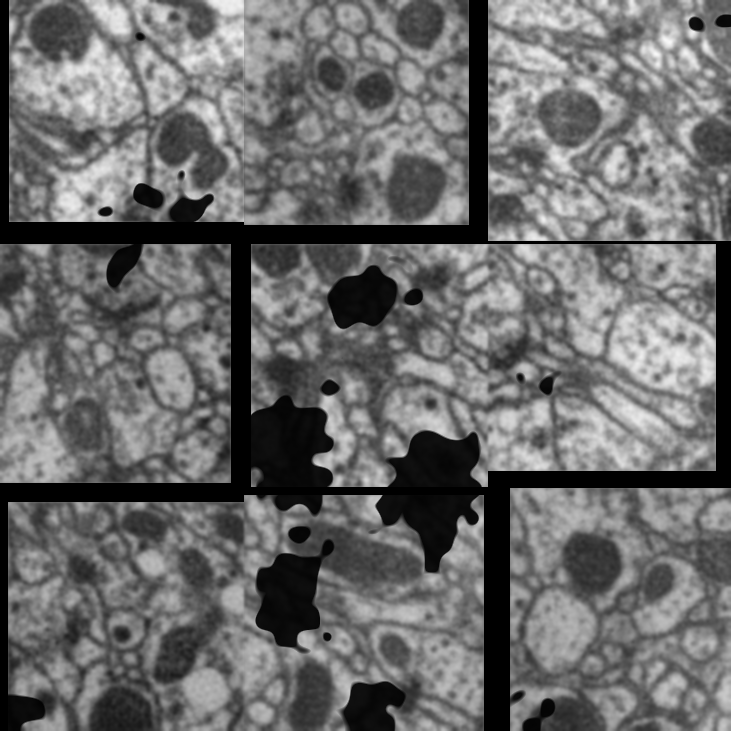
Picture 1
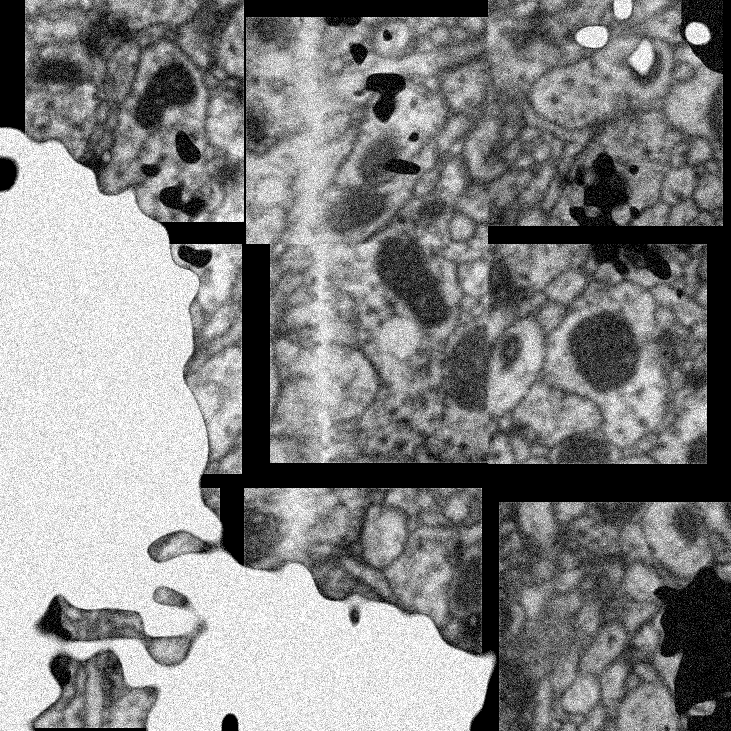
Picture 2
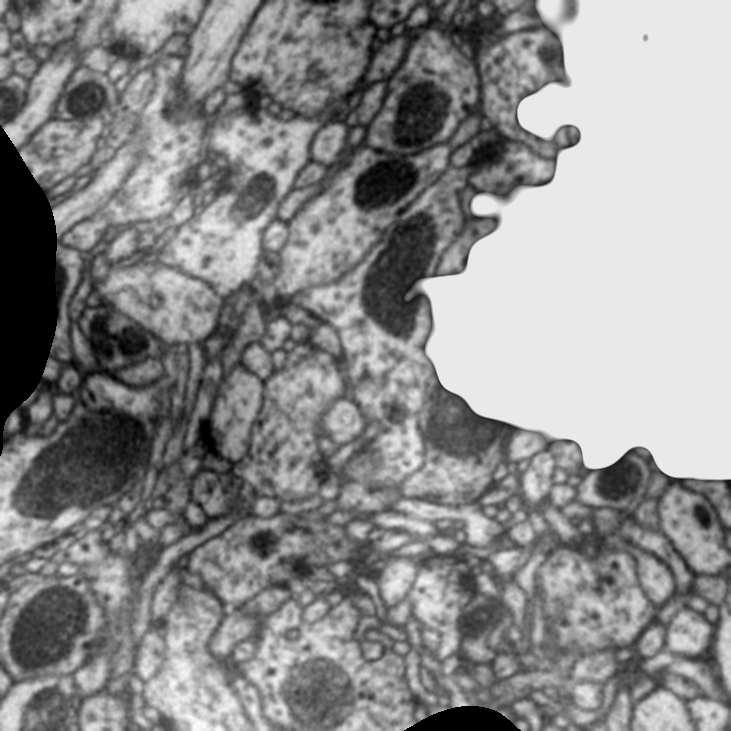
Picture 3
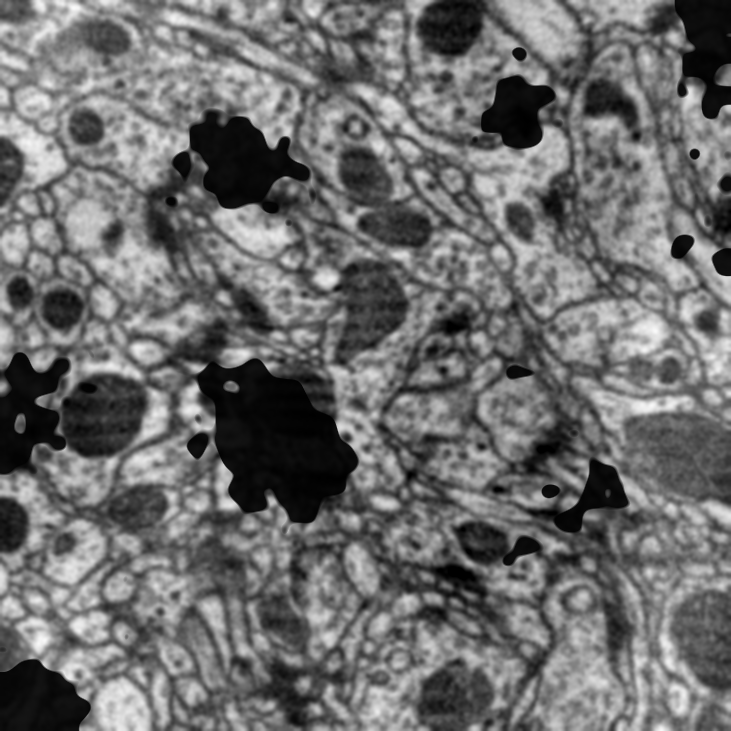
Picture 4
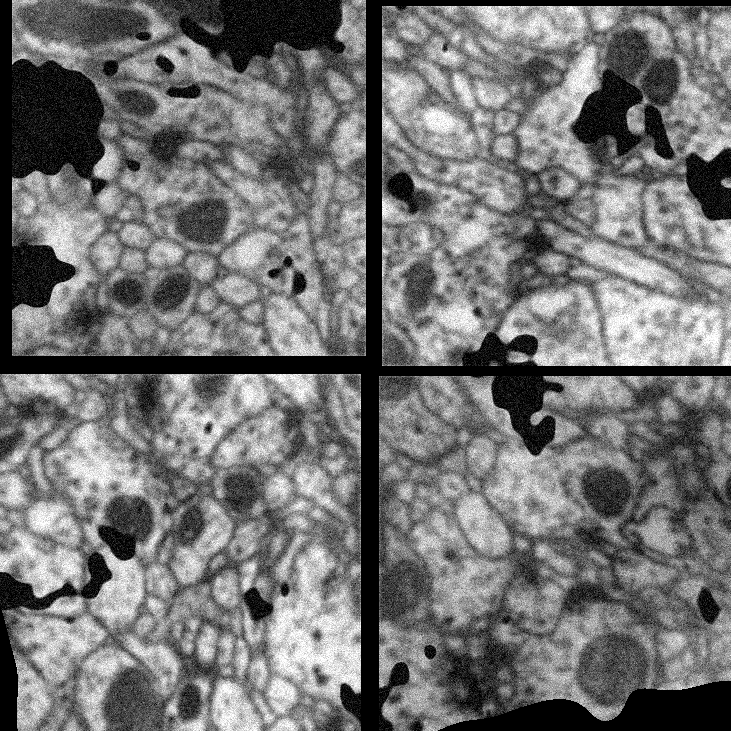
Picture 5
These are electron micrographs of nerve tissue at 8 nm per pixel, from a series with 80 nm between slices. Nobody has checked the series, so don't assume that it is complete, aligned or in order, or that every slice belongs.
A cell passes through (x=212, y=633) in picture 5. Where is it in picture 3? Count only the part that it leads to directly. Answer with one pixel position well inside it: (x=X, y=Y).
(x=690, y=634)

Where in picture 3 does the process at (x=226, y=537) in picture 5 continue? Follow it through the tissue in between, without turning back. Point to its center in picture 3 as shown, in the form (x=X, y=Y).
(x=690, y=522)

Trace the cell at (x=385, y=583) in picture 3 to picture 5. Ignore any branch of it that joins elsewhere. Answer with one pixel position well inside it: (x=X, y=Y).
(x=485, y=532)

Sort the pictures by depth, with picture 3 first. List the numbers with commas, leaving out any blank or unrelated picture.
3, 4, 2, 1, 5

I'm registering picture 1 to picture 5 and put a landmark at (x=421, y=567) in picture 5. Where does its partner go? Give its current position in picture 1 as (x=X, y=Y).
(x=105, y=401)

